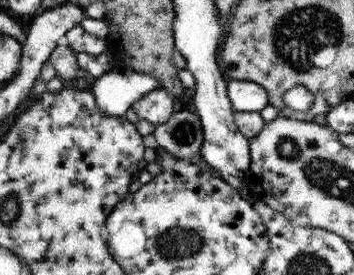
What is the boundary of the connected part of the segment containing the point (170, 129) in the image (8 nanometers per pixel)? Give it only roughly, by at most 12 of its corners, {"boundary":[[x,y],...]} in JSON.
{"boundary":[[173,113],[153,133],[158,146],[193,161],[203,144],[201,121]]}

